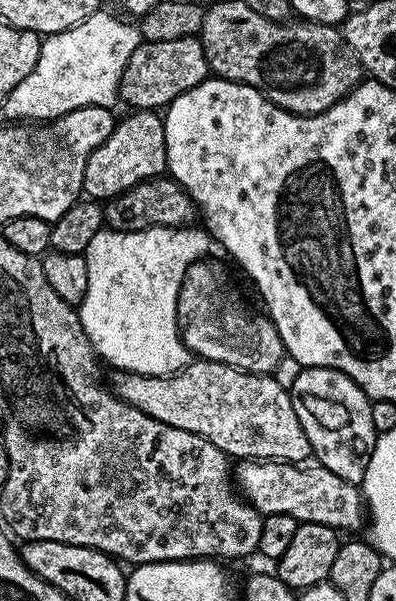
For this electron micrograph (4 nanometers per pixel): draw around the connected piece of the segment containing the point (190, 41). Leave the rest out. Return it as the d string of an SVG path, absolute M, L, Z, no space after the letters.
M199 37L161 42L143 41L126 62L118 98L132 110L159 111L182 96L182 92L190 92L190 88L202 84L209 76L206 52Z

